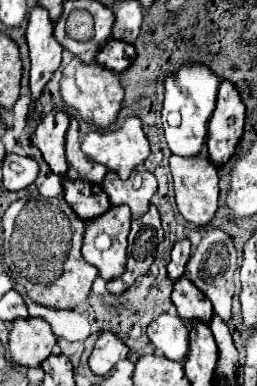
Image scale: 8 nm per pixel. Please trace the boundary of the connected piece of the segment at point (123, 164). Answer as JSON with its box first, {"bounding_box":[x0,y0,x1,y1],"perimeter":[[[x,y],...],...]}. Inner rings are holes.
{"bounding_box":[81,116,149,180],"perimeter":[[[129,116],[119,130],[93,130],[83,136],[81,150],[93,160],[127,180],[149,156],[149,142],[137,116]]]}

